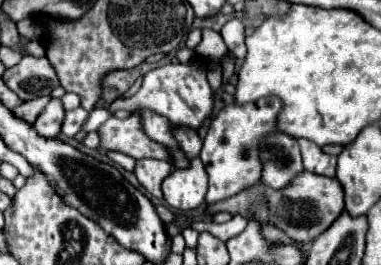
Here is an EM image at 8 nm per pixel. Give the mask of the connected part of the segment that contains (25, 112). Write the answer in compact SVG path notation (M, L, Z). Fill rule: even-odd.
M40 97L40 99L32 99L26 101L24 105L16 107L16 115L20 115L22 119L28 119L28 123L34 123L38 119L38 115L44 111L44 107L50 103L50 97Z

